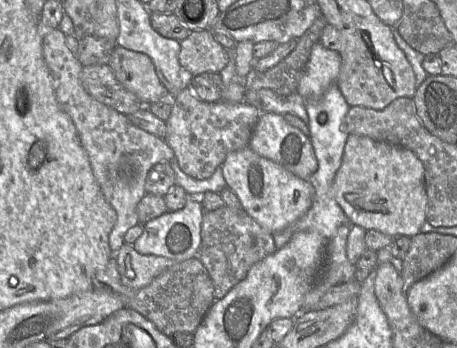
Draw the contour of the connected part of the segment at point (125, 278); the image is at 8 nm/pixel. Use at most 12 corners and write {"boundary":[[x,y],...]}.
{"boundary":[[126,243],[115,253],[122,283],[147,286],[176,263],[140,254]]}

